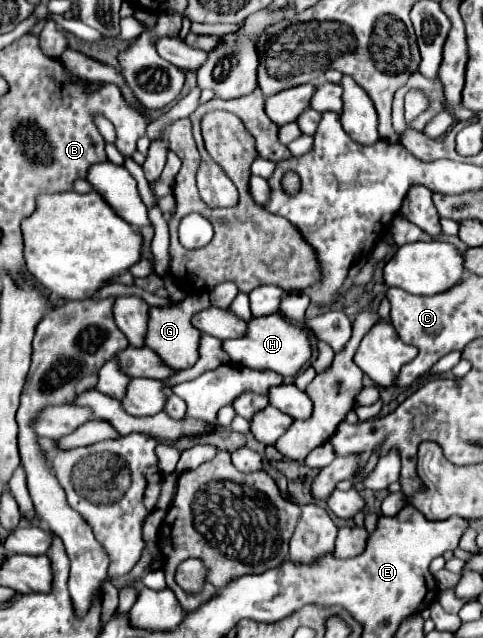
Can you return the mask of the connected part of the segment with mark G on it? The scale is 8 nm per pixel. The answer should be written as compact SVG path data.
M200 290L194 292L190 296L186 296L182 300L180 306L174 308L150 308L148 310L148 332L144 336L144 344L154 350L156 354L160 354L160 358L164 358L164 362L168 362L168 366L176 366L176 370L186 370L192 368L194 362L198 360L198 340L200 340L200 332L190 324L190 318L208 308L210 300L208 300L208 292Z

